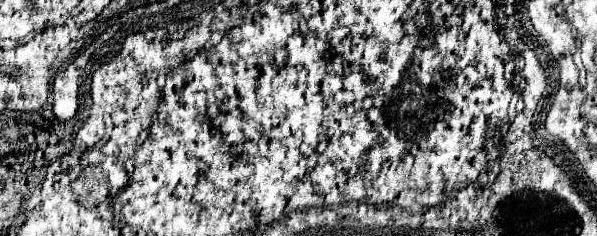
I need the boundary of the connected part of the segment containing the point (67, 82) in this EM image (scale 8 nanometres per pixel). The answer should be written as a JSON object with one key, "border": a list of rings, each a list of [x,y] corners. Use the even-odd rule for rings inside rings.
{"border":[[[86,52],[74,60],[66,70],[58,72],[52,84],[52,96],[54,96],[54,114],[60,122],[70,120],[78,110],[78,91],[82,80],[82,74],[90,60],[83,60]]]}

